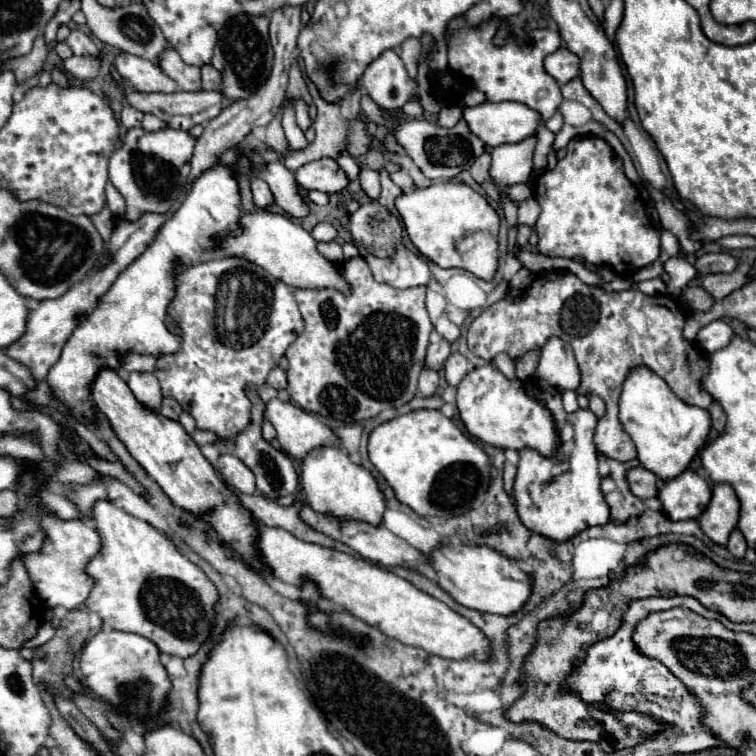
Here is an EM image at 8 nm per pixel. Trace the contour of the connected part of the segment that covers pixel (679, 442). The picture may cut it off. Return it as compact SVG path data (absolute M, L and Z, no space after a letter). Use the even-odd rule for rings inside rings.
M646 367L634 369L622 387L620 421L636 443L640 463L664 481L676 479L688 469L696 453L708 443L712 429L712 417L706 409L678 399L666 381Z

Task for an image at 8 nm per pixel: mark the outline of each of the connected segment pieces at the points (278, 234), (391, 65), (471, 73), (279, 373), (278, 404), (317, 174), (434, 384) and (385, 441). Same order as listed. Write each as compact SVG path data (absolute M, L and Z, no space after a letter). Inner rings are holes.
M256 211L244 213L240 223L244 231L238 237L222 239L220 251L256 263L258 267L262 267L264 271L268 271L270 275L274 275L276 279L284 281L290 287L336 289L344 295L352 293L350 283L342 277L342 271L336 267L336 263L322 257L316 249L316 241L312 239L312 235L292 219L270 211Z
M384 51L366 67L362 87L380 109L402 107L416 91L416 83L408 77L402 59L394 51Z
M458 17L448 23L448 29L452 29L452 39L448 43L448 63L454 73L460 73L462 77L468 77L472 85L486 93L488 101L514 101L528 105L532 111L540 115L538 123L538 145L534 151L534 171L544 173L546 171L546 157L554 141L554 133L546 129L546 121L556 113L558 105L562 103L562 93L556 83L556 79L550 79L550 75L544 69L546 55L558 51L562 47L562 37L558 29L530 29L520 35L510 35L504 47L492 47L492 37L498 29L498 21L482 23L478 29L470 29L464 25L464 21Z
M276 367L276 369L272 369L270 371L270 375L268 375L268 381L266 381L270 387L274 387L274 389L286 389L288 387L288 379L286 379L286 373L280 369L280 367Z
M272 399L266 407L266 417L276 427L276 439L290 457L304 459L318 447L342 445L342 439L328 425L292 403Z
M330 157L310 161L310 163L302 165L294 175L296 175L298 187L320 189L326 193L338 193L338 191L346 189L346 185L350 183L350 179L346 177L346 173L338 165L338 161L330 159Z
M424 369L422 375L420 375L420 381L418 381L418 395L424 397L424 399L434 397L434 393L438 389L438 381L440 381L440 377L438 377L436 371L426 371Z
M436 409L410 411L378 425L370 433L368 455L394 489L396 499L420 517L462 515L482 503L490 485L488 455Z

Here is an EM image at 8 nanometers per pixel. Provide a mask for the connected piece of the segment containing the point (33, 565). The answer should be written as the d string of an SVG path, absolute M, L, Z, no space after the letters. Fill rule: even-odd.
M46 513L42 517L42 527L46 531L42 551L22 557L26 569L30 571L30 579L38 595L50 609L54 607L64 607L68 611L82 609L94 587L94 579L86 573L86 567L100 553L102 547L100 533L90 521L62 521L54 513L50 515Z

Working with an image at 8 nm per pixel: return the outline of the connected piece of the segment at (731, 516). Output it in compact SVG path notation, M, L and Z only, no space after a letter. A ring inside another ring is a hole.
M728 483L712 487L712 501L700 517L702 531L718 545L726 545L740 519L740 501Z

